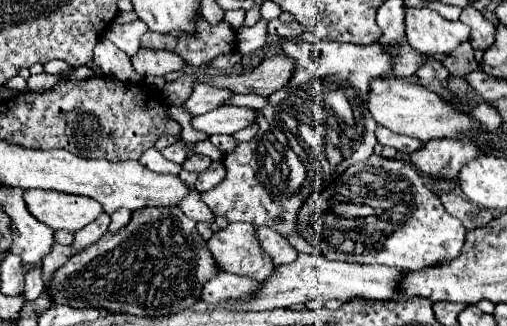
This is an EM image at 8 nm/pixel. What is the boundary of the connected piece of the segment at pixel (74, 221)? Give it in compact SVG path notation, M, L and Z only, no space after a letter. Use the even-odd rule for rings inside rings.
M28 189L24 191L24 201L28 211L54 231L66 229L74 233L92 223L102 213L100 203L94 199L60 191Z

